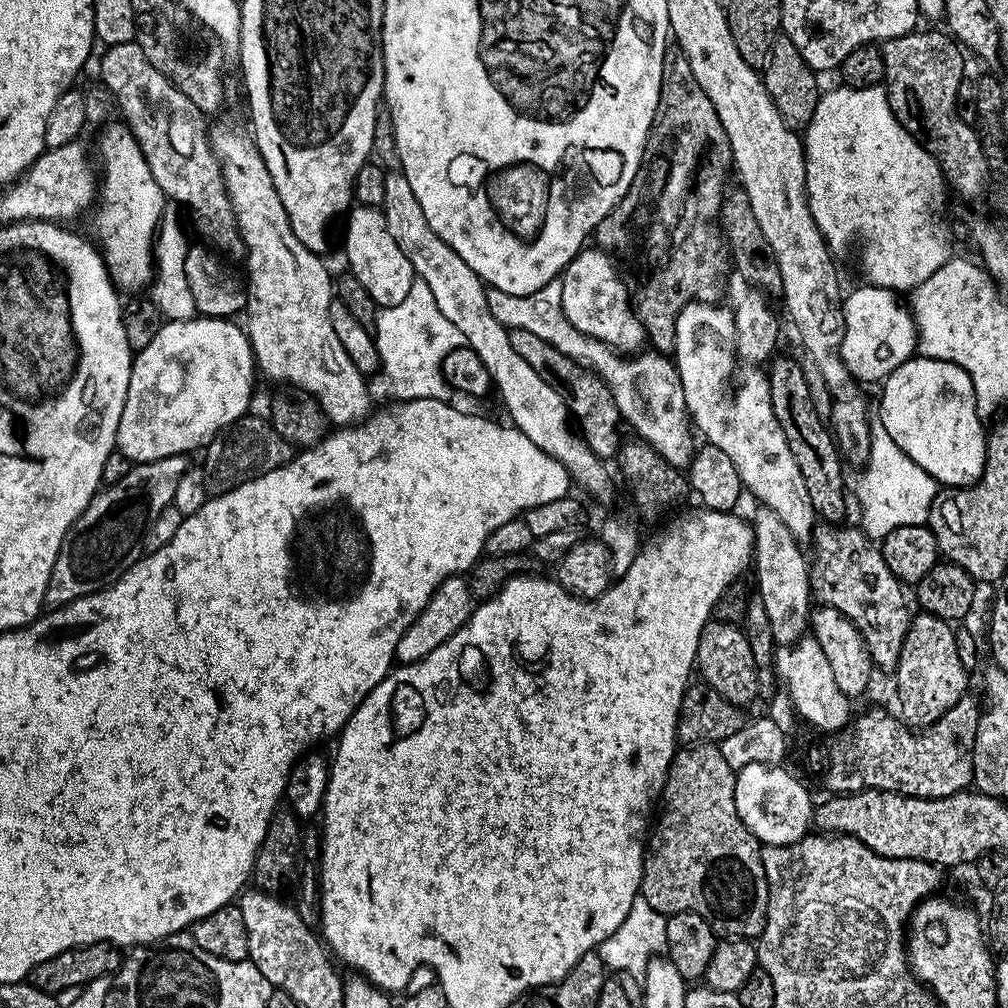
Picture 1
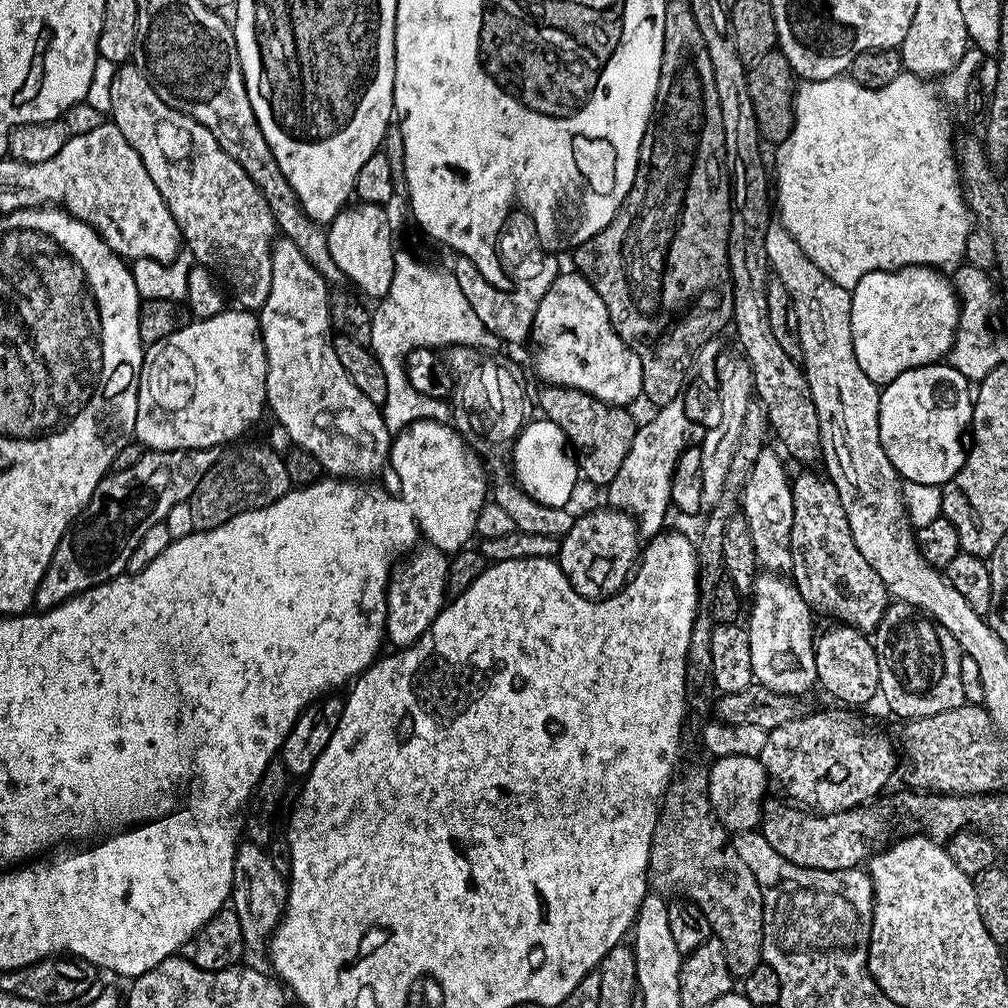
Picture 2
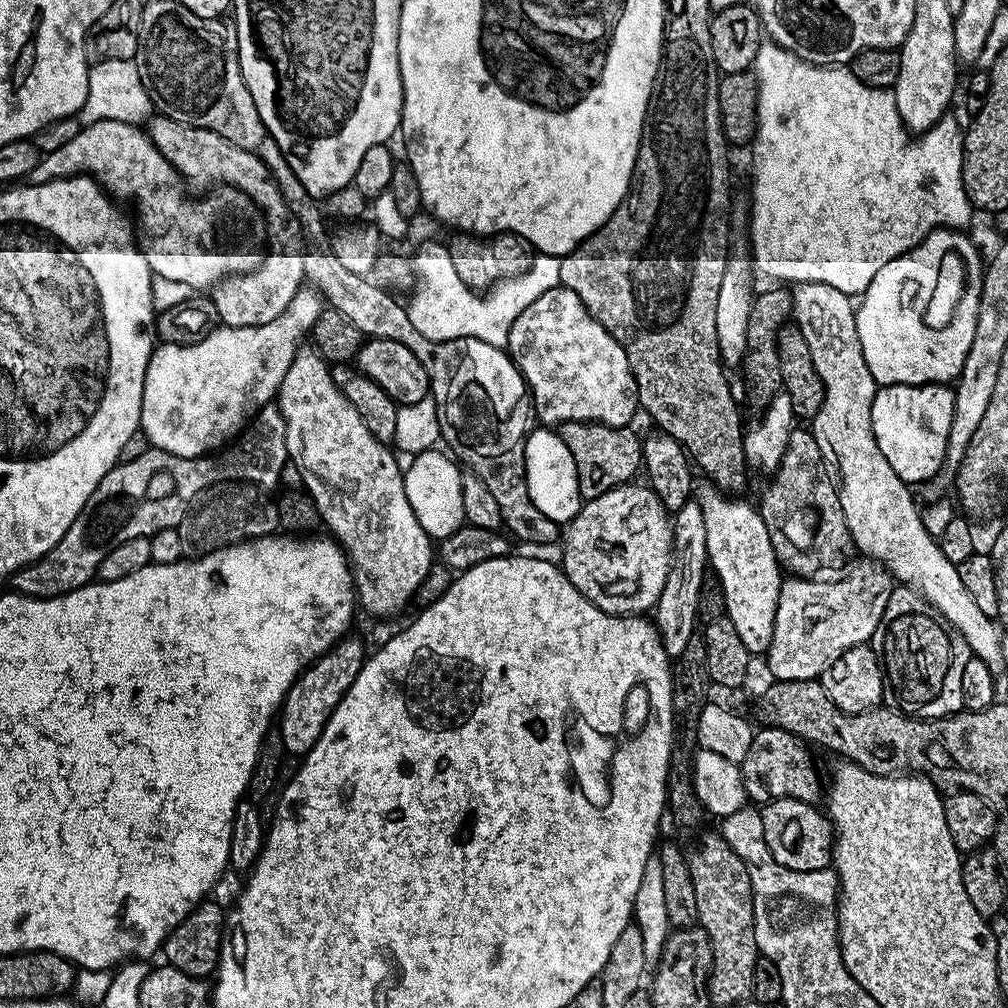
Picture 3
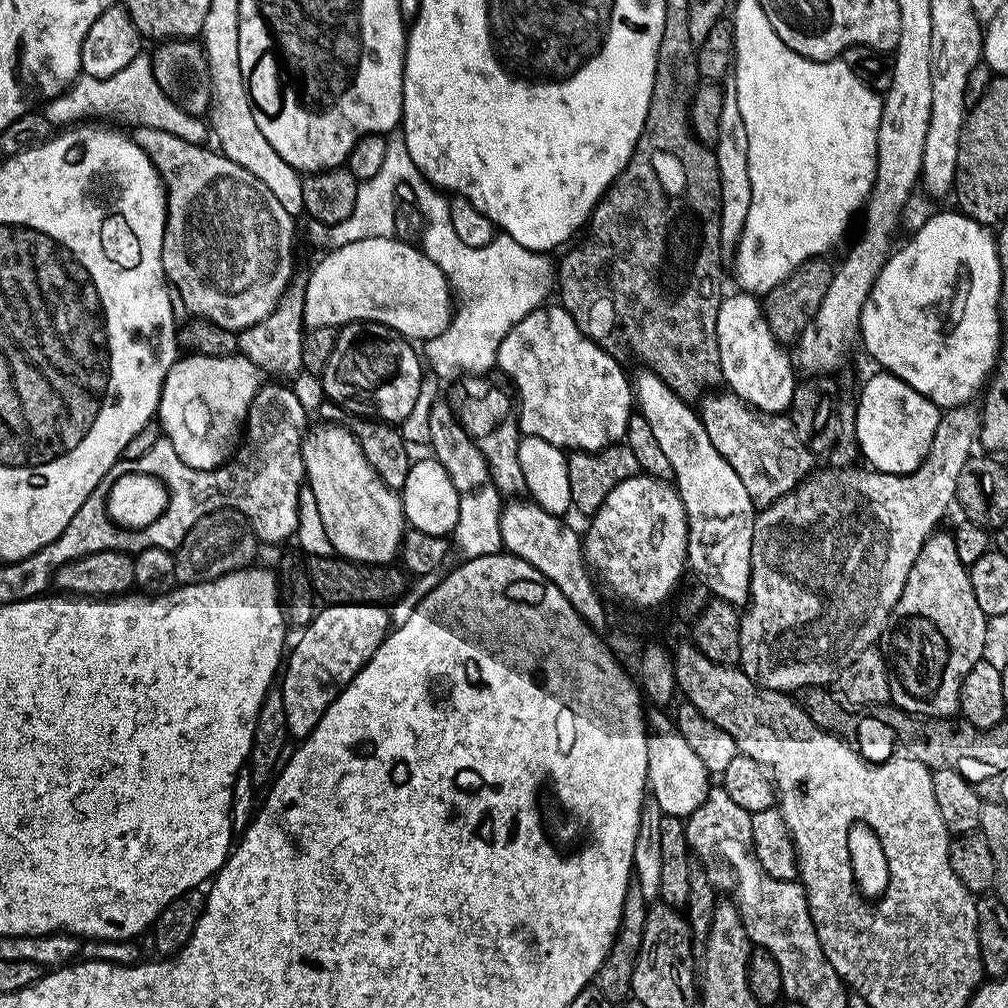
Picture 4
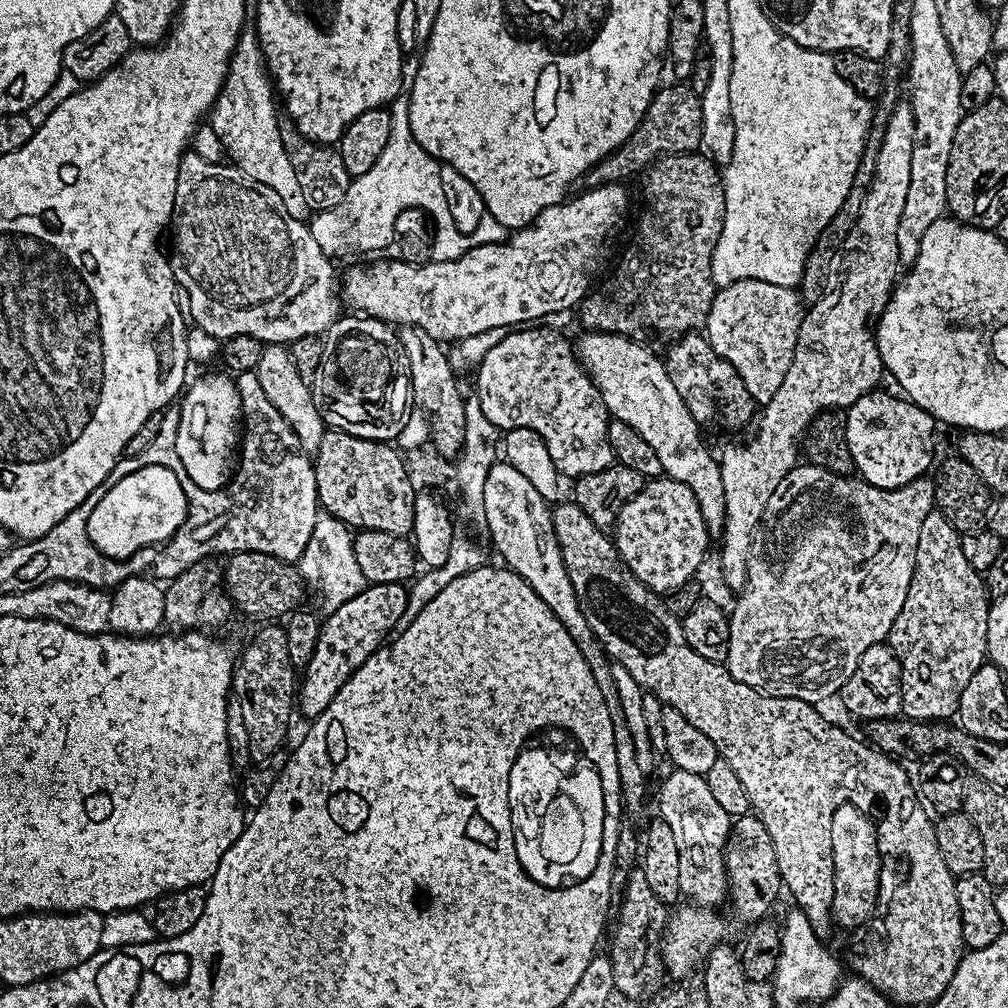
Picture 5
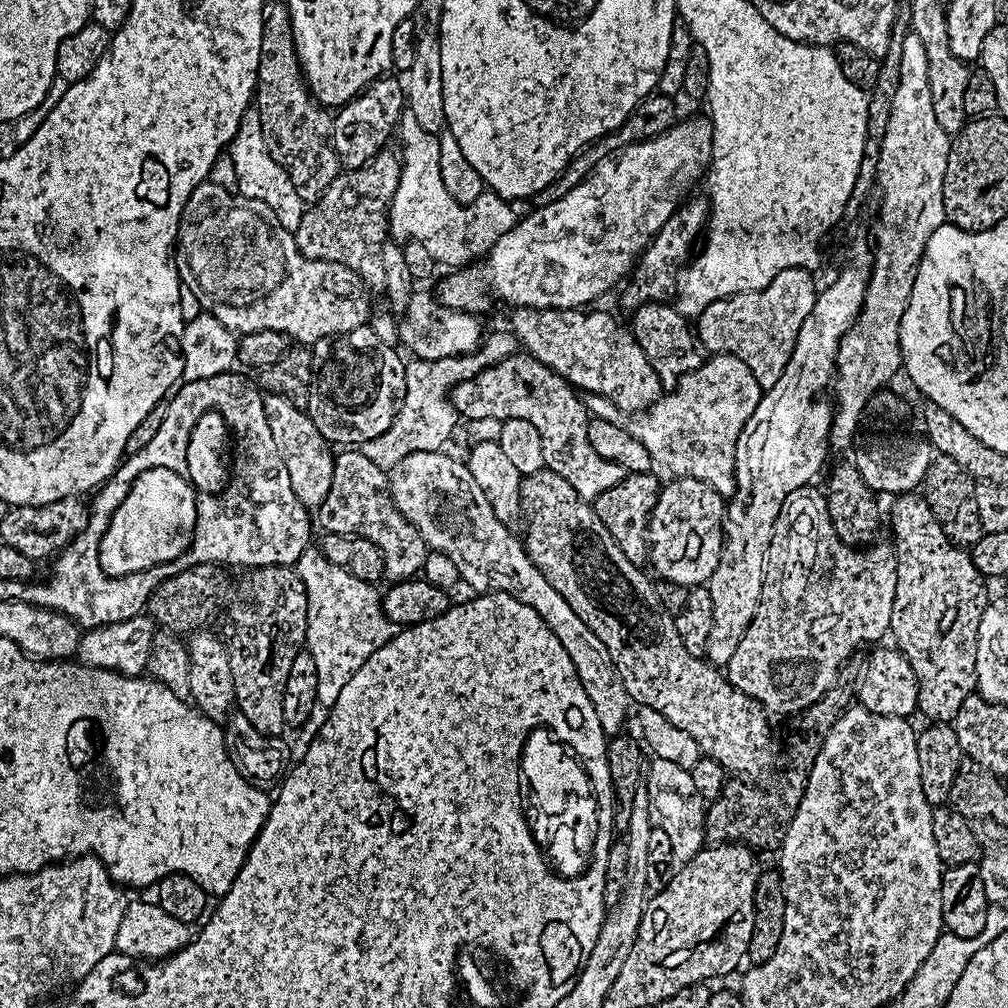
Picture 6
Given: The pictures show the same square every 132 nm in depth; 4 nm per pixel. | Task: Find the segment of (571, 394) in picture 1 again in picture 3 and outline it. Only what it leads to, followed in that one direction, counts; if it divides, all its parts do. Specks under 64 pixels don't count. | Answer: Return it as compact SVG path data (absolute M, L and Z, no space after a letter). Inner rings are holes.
M568 420L559 425L558 431L562 442L566 442L566 450L570 450L570 458L574 458L574 466L578 470L578 486L581 501L593 500L606 494L611 488L627 484L633 479L635 472L642 468L642 440L632 433L631 427L611 428L605 424L593 424L586 420Z

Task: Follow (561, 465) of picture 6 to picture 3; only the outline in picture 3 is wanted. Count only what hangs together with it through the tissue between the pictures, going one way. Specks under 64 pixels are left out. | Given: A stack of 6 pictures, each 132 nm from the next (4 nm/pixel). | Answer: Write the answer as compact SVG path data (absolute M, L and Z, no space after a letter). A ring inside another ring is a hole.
M563 286L546 290L542 298L530 302L530 306L518 314L514 326L510 326L506 351L528 384L534 416L541 425L559 426L568 420L586 420L611 428L627 428L633 423L632 415L638 412L638 401L626 350L622 350L620 343L588 313L574 290Z

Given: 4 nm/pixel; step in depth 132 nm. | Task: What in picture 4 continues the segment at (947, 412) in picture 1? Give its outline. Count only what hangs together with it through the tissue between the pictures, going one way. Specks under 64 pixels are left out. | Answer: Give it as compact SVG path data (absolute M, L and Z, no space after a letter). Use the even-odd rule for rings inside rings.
M883 370L877 371L877 376L872 376L860 388L860 400L855 401L856 406L856 431L854 439L861 457L869 460L871 467L878 472L886 474L898 474L906 476L908 473L918 470L920 463L926 458L930 450L930 442L934 442L934 434L938 430L942 410L930 398L918 394L906 382L902 382L897 376Z

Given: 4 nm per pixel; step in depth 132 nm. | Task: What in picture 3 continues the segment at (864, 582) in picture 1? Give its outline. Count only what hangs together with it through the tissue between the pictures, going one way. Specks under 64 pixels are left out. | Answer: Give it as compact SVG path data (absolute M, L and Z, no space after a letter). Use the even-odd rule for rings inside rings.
M804 426L793 427L786 454L782 458L779 468L774 473L772 485L768 488L768 493L761 498L758 503L758 511L765 520L768 521L768 533L772 539L772 545L776 548L777 557L785 569L790 568L797 577L812 578L817 575L819 568L824 568L827 564L836 564L844 555L848 548L853 547L852 536L848 533L846 518L842 510L840 501L840 489L833 473L824 465L826 454L818 446L818 442L812 437L811 431Z

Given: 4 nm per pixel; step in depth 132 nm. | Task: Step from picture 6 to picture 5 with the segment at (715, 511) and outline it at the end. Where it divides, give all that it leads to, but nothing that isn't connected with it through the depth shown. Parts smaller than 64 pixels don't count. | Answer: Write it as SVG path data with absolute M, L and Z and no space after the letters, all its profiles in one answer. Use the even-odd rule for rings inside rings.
M652 478L634 498L622 506L620 516L616 519L614 543L620 551L620 557L626 566L641 582L657 594L667 594L682 586L697 575L700 563L708 552L710 533L702 518L702 510L698 508L698 498L694 498L694 490L677 480Z

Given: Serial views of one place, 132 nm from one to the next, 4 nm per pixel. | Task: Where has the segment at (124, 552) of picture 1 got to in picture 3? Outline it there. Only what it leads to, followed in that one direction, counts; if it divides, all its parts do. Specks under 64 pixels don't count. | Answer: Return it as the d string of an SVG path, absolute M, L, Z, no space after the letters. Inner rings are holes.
M277 403L264 404L256 413L253 413L250 423L241 431L239 438L231 443L224 451L224 457L207 456L196 457L194 459L182 458L169 452L163 452L160 448L149 447L142 458L134 458L134 462L125 464L117 463L98 482L98 490L90 494L86 506L74 518L70 530L48 551L41 560L35 560L34 563L20 568L10 581L11 591L20 596L29 596L30 598L54 598L67 592L78 590L84 584L93 583L97 579L100 571L100 563L114 546L122 542L130 542L130 538L142 538L143 536L151 538L158 530L175 528L180 521L184 520L190 505L194 504L198 494L211 488L213 484L219 483L224 477L227 481L244 481L249 484L255 484L261 490L272 490L280 484L280 475L282 466L288 461L288 447L286 446L286 424L282 418L280 407Z

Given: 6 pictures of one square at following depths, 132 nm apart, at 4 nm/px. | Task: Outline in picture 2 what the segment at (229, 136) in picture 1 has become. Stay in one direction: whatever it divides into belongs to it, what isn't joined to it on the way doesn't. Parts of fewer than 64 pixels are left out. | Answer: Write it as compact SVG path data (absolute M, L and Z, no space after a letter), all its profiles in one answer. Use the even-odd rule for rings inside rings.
M280 238L272 245L272 277L270 278L270 294L266 294L266 302L258 310L258 319L260 321L260 337L264 343L266 350L266 362L268 363L268 373L266 374L266 401L270 412L273 412L275 423L280 424L286 430L286 434L290 434L293 445L302 450L306 450L320 464L321 469L329 477L332 478L368 478L364 476L372 476L380 467L385 467L386 461L390 456L390 449L394 439L393 433L388 431L381 405L370 402L370 398L366 398L366 394L362 394L362 390L358 390L358 386L354 386L354 382L342 370L342 362L338 362L338 354L334 354L334 346L332 345L334 329L332 319L328 313L328 302L330 299L330 284L324 280L322 274L318 272L306 260L306 256L302 254L302 250L298 250L298 246L294 246L294 242L290 242L287 238Z

